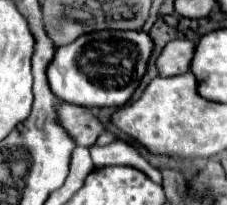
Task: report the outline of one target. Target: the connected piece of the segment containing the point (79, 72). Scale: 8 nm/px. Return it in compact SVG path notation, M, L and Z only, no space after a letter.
M95 31L81 35L73 43L57 49L47 79L53 93L65 103L81 107L121 107L125 105L147 73L147 63L153 53L153 39L145 31Z

